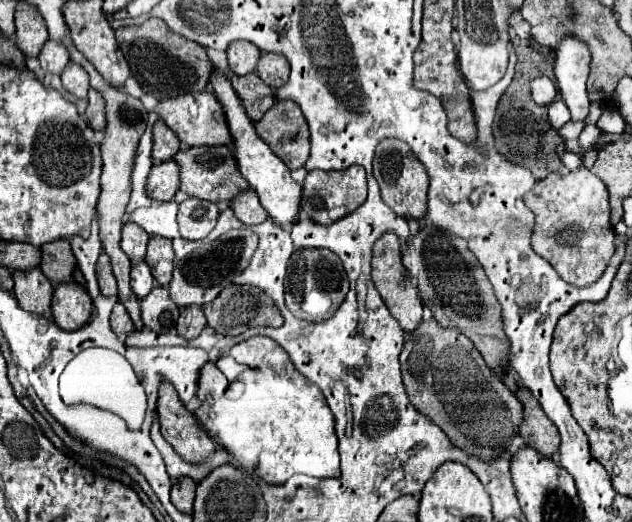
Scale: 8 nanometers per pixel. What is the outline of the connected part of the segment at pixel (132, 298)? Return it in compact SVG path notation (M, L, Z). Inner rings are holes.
M65 36L63 38L65 46L69 48L71 60L77 64L83 64L83 68L87 70L89 78L91 78L91 88L99 90L105 98L105 114L107 114L107 128L105 128L105 138L101 142L101 152L103 152L103 174L101 174L101 196L97 202L97 212L99 212L99 236L103 242L103 250L107 252L107 256L111 258L111 266L113 266L113 274L117 278L117 286L119 286L119 302L125 306L125 310L129 312L135 330L143 330L143 322L141 322L141 314L139 314L139 298L135 296L135 292L129 286L129 270L131 270L131 262L127 258L127 254L121 250L119 246L119 238L121 238L121 226L123 226L123 214L125 214L125 206L129 200L129 174L133 170L133 156L137 150L137 142L147 126L147 110L141 104L141 100L123 94L121 90L115 90L113 86L109 86L99 72L87 62L87 58L73 46L71 38Z

